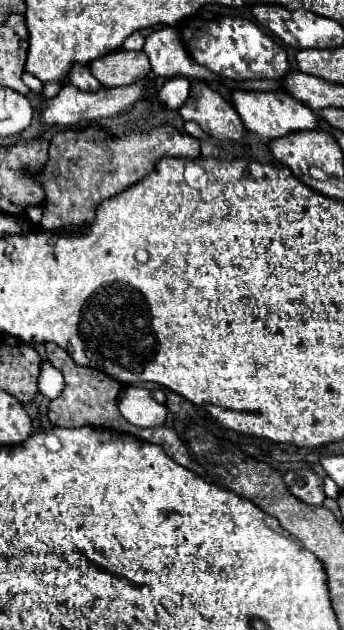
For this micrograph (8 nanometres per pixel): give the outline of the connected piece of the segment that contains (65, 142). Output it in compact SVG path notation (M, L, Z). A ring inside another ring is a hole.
M159 126L121 138L111 138L97 128L87 128L79 134L55 134L49 148L49 162L39 176L45 188L41 226L45 230L61 230L93 222L95 210L103 200L121 194L143 176L149 176L165 156L197 160L201 156L199 140L189 134L179 134L171 126Z

